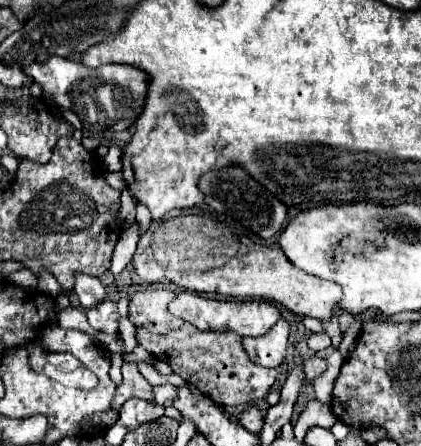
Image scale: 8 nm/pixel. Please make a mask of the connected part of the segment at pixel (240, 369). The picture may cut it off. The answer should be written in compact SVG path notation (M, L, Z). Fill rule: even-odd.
M185 322L183 328L165 336L137 328L137 342L155 358L167 362L173 372L185 382L191 382L213 402L219 402L223 406L241 406L267 396L277 378L275 368L261 368L247 358L247 352L241 346L241 338L233 332L201 332L193 324Z

